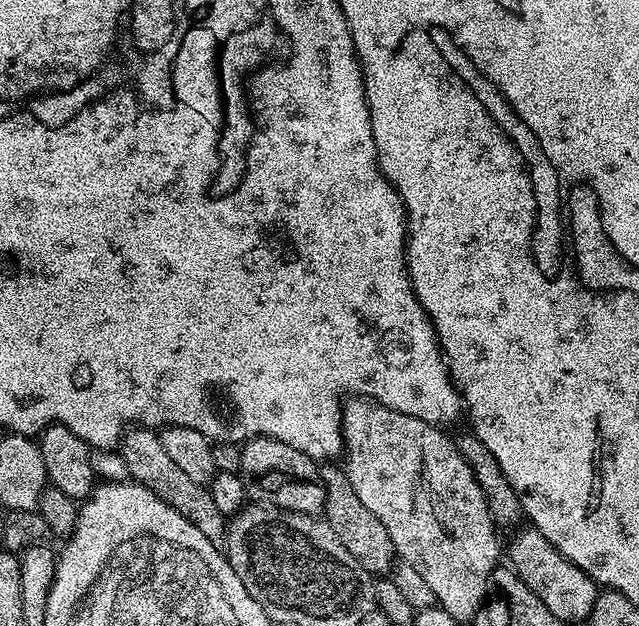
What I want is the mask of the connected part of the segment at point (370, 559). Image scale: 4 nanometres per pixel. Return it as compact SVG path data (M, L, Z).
M324 465L319 468L320 482L326 489L326 505L324 506L323 518L338 533L338 541L350 549L350 557L358 561L373 577L384 577L393 570L398 556L394 545L390 541L390 533L386 533L386 525L362 505L358 493L354 493L354 485L350 485L350 477L344 472L343 466Z

